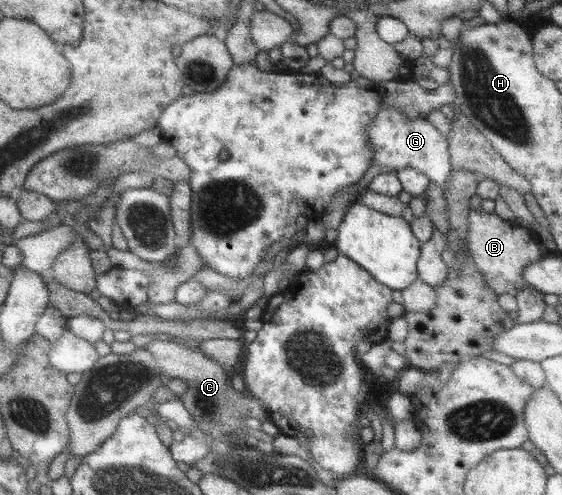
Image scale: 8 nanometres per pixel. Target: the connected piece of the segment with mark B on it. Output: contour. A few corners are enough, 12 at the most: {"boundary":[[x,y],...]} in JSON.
{"boundary":[[468,212],[468,251],[497,295],[524,287],[543,254],[529,230]]}

